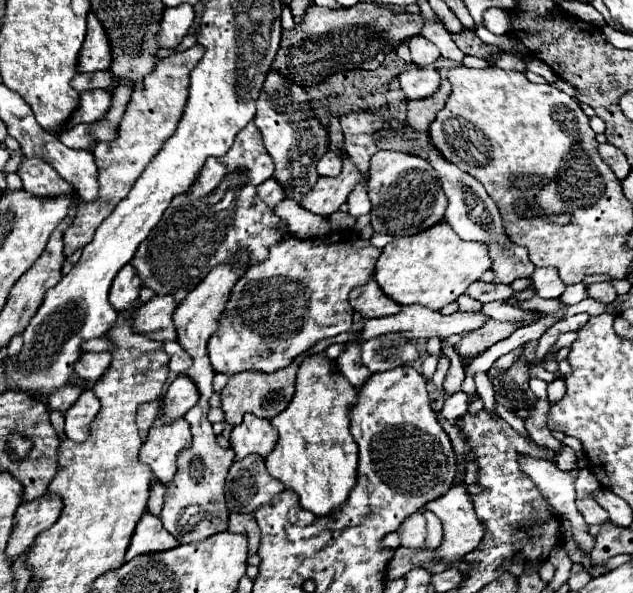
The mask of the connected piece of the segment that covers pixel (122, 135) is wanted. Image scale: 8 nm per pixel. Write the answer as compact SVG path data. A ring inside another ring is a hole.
M200 43L192 45L190 49L176 51L174 55L160 59L152 73L148 73L142 79L142 87L136 87L132 91L132 99L126 105L124 117L118 125L118 137L114 141L100 141L92 149L96 165L98 165L98 181L100 181L100 193L94 203L80 203L76 217L72 225L64 231L64 255L72 255L76 249L86 247L98 225L116 209L116 205L130 193L132 185L136 183L136 177L146 169L148 161L160 151L164 141L176 131L176 125L182 117L186 97L188 97L188 81L190 71L196 67L196 63L202 59L204 47Z

